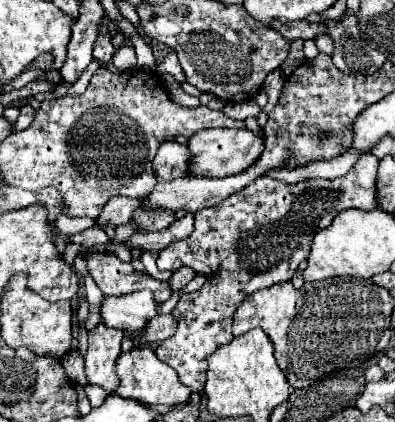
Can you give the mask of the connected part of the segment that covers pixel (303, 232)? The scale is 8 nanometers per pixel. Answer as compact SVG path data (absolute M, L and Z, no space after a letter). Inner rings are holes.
M368 153L338 179L308 179L288 185L264 175L218 205L194 213L194 231L186 239L162 249L156 263L160 271L190 267L202 273L206 283L202 289L180 297L172 311L178 327L172 337L158 343L158 359L174 367L186 387L202 393L208 369L206 357L232 341L232 315L244 297L258 289L290 281L310 253L316 227L328 227L338 211L352 207L376 209L376 169L378 159Z

